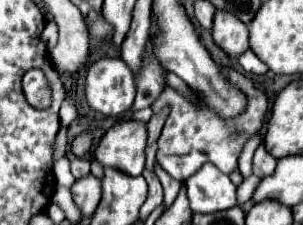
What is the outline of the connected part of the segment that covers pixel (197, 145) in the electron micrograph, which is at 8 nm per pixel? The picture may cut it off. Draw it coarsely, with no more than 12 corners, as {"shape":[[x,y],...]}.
{"shape":[[233,68],[249,98],[221,120],[169,86],[153,112],[171,106],[157,162],[185,182],[207,162],[231,174],[267,116],[267,96]]}

